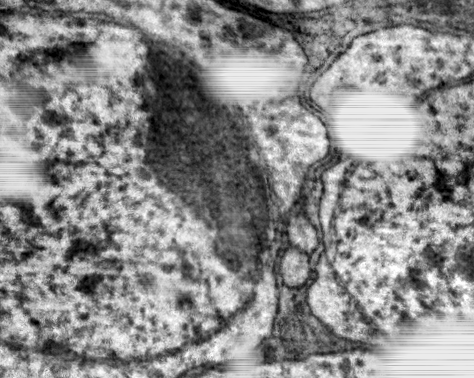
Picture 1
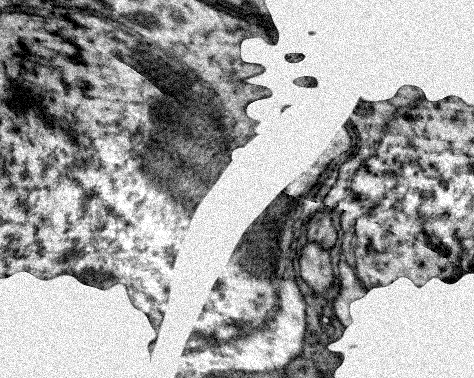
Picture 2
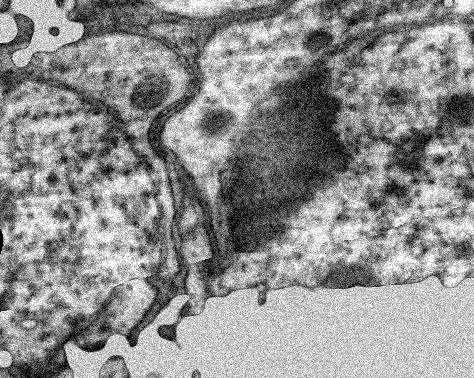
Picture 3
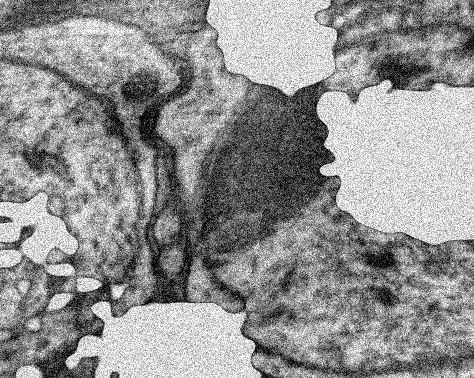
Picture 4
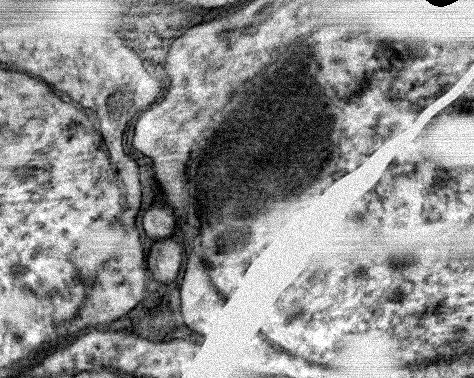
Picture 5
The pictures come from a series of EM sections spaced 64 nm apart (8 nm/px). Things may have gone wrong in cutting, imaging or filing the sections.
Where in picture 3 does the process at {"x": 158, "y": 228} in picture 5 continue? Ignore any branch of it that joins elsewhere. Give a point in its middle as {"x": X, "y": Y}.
{"x": 191, "y": 212}

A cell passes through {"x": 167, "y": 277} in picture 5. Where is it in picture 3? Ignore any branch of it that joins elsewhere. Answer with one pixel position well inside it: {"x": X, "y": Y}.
{"x": 196, "y": 251}

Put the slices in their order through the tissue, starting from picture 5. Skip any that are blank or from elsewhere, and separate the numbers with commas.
5, 4, 1, 2, 3

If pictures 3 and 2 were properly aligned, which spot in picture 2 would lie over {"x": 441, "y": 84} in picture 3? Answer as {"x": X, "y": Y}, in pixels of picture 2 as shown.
{"x": 33, "y": 75}

